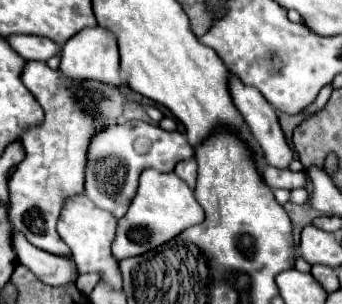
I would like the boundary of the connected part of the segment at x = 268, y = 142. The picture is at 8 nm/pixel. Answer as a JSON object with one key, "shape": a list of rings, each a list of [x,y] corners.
{"shape":[[[231,77],[229,89],[235,107],[241,111],[245,123],[249,125],[251,133],[255,135],[265,153],[265,163],[277,169],[289,169],[293,161],[293,151],[283,135],[271,103],[267,103],[267,99],[263,99],[263,95],[255,87],[239,83],[237,77]]]}

